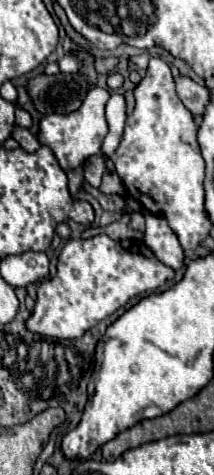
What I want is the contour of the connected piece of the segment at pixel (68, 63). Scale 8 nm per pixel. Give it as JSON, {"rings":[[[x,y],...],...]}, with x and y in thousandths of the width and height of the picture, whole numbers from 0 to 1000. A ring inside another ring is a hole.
{"rings":[[[299,118],[280,126],[280,152],[299,152],[299,156],[364,156],[374,143],[383,143],[383,131],[346,118]]]}

